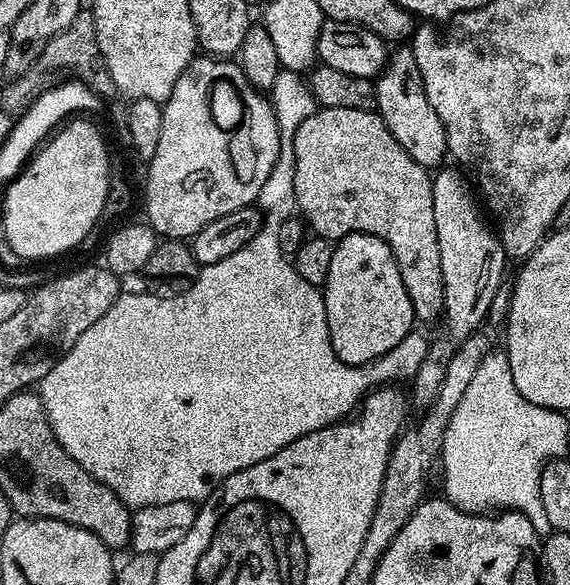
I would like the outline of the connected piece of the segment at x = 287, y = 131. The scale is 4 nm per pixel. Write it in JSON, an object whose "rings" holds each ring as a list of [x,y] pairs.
{"rings":[[[280,70],[277,74],[276,81],[269,89],[269,99],[277,118],[279,153],[273,170],[269,170],[269,178],[265,178],[265,186],[261,186],[257,204],[267,214],[270,212],[291,214],[296,211],[293,170],[297,170],[297,162],[293,158],[293,138],[297,134],[297,126],[301,126],[301,122],[305,122],[305,118],[309,118],[316,112],[317,105],[311,93],[310,83],[300,73],[286,70]]]}

